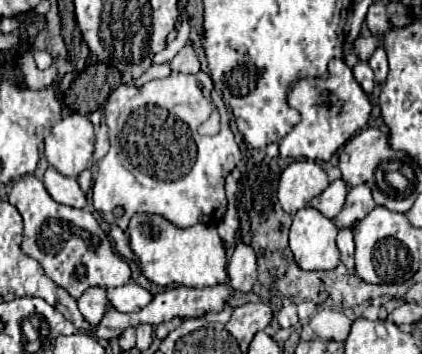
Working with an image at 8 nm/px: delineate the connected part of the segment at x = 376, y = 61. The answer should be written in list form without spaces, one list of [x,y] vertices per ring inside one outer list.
[[[383,48],[375,50],[375,54],[369,58],[369,66],[375,72],[375,82],[383,84],[387,78],[387,54]]]

